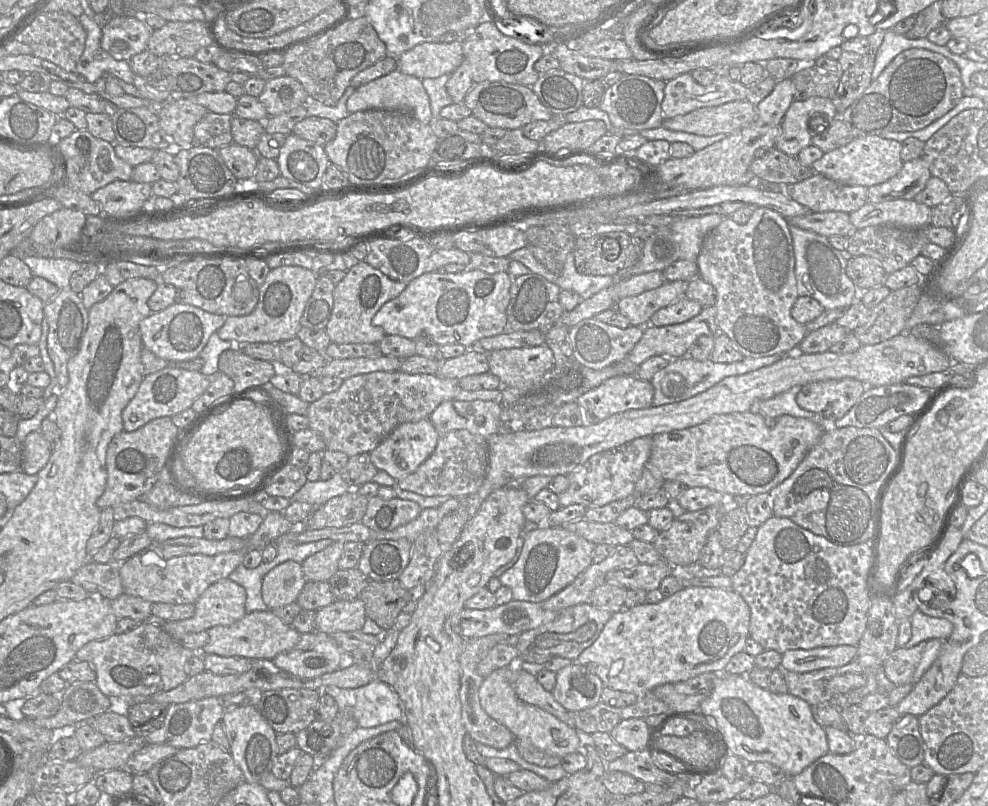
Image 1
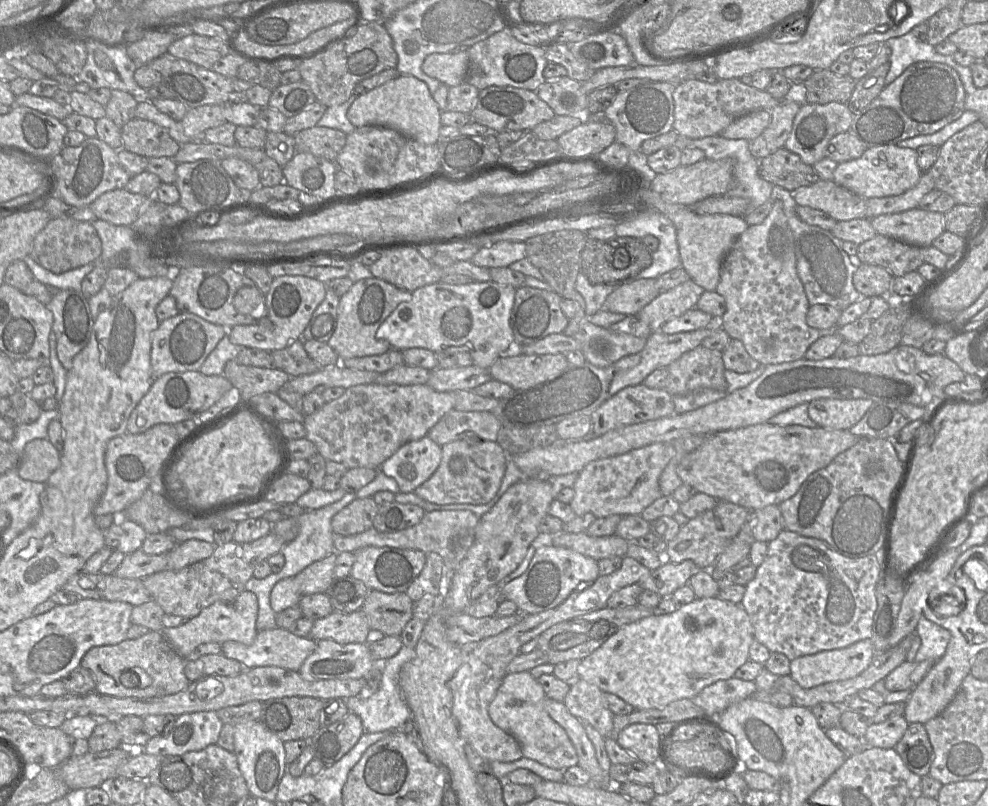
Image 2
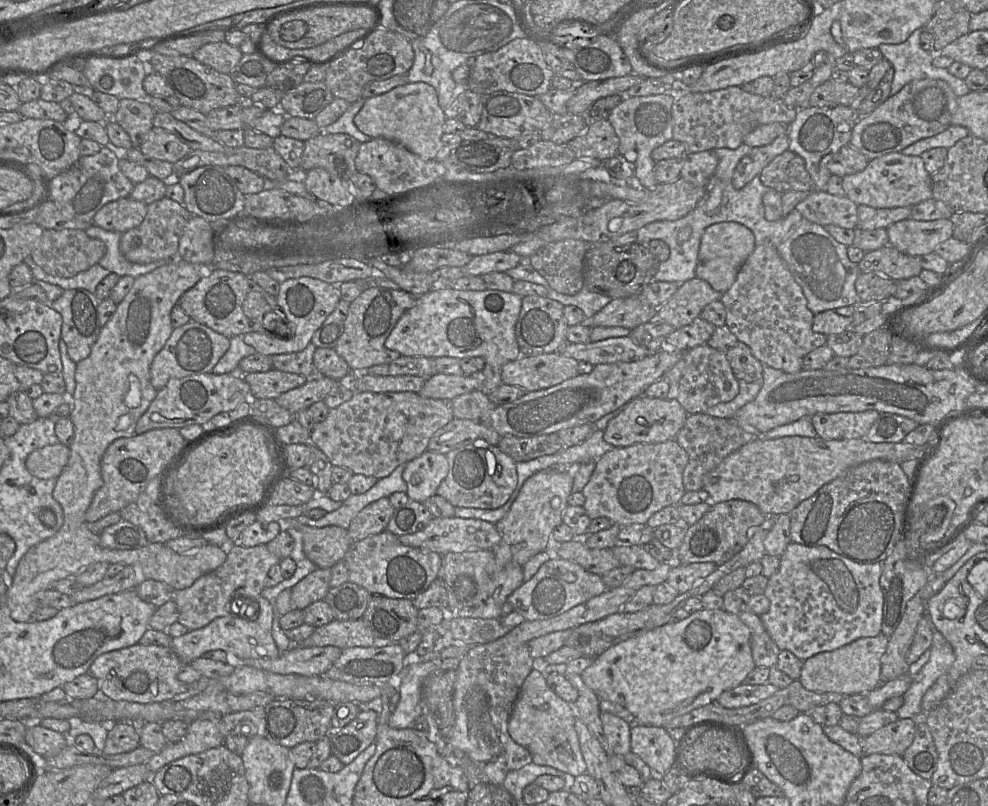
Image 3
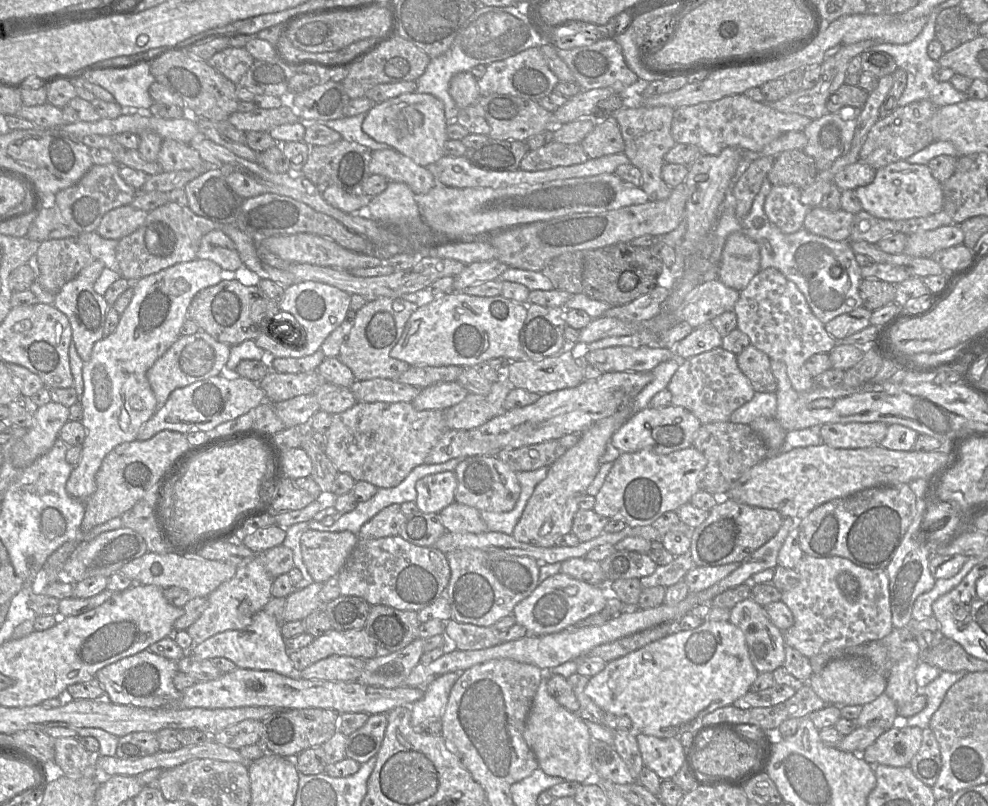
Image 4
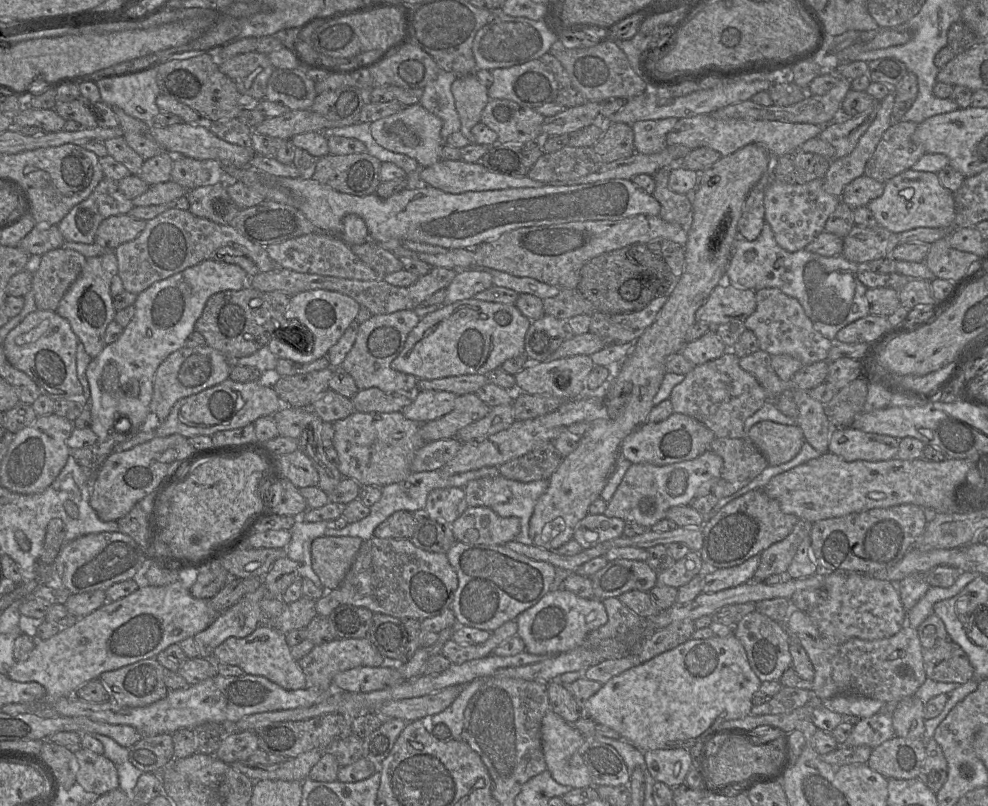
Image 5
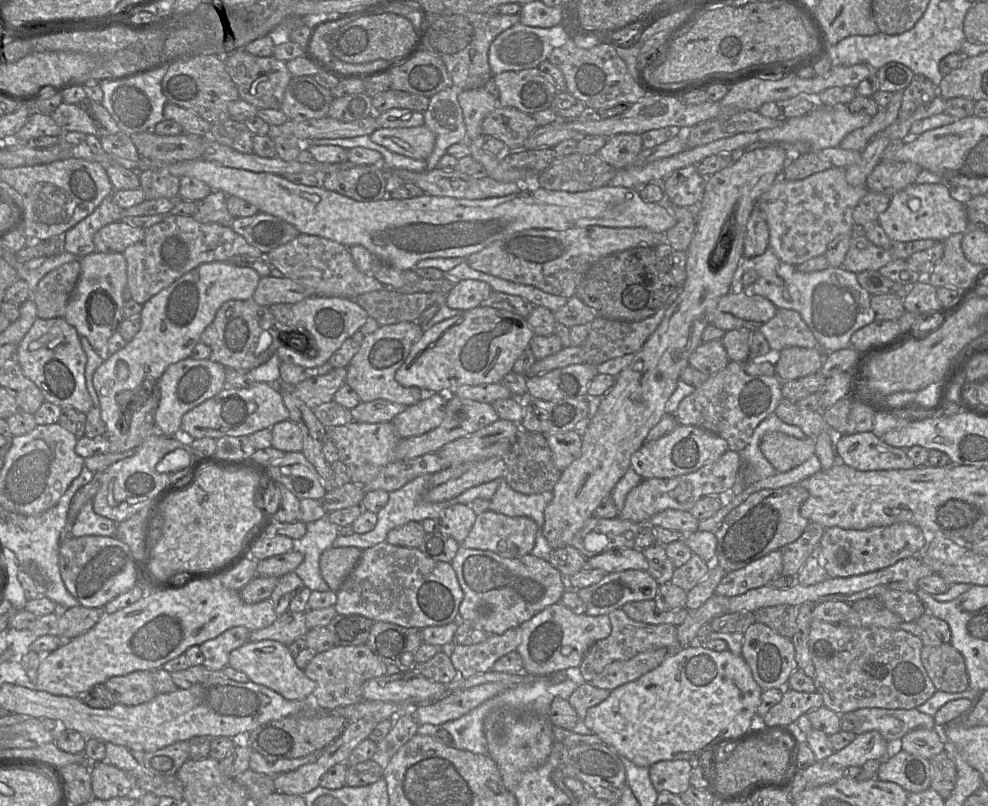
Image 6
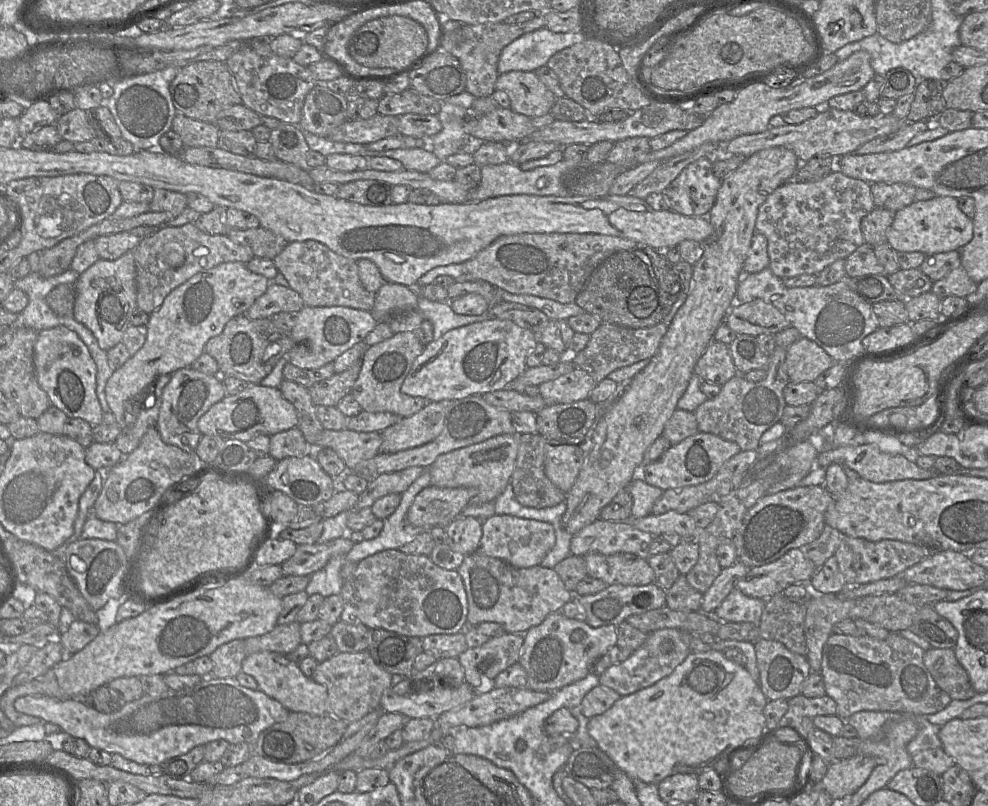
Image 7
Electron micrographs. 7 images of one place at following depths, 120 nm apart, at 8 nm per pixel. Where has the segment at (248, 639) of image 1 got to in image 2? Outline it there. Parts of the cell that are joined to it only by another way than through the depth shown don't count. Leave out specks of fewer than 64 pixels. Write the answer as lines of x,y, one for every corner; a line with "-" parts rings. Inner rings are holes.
275,627
274,629
258,631
251,645
245,645
237,641
226,641
221,644
221,649
222,654
226,657
241,662
244,669
276,666
298,672
307,657
315,651
316,643
310,637
299,637
287,629

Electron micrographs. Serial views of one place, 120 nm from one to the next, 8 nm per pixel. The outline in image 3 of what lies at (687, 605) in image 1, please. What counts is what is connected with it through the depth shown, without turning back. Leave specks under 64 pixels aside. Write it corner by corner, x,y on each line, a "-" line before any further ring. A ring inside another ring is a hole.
701,609
683,620
672,622
647,631
639,636
622,641
608,648
601,655
593,659
593,663
581,673
583,682
599,697
619,704
630,711
635,717
636,724
663,727
673,718
690,712
691,710
715,702
726,690
737,687
744,682
746,676
756,667
752,659
751,634
749,628
734,614
722,609

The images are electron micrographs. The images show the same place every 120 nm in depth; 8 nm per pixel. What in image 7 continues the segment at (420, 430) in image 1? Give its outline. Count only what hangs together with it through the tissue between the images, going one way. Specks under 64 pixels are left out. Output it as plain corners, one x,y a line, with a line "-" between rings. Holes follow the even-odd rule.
460,515
445,527
445,532
451,549
466,556
478,551
482,521
473,516

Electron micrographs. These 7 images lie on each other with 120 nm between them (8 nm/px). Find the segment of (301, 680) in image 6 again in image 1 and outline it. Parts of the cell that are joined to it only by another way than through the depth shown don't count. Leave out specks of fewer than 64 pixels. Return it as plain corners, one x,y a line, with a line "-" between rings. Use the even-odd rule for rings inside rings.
229,578
211,584
195,603
194,615
185,620
167,621
163,629
171,637
208,631
218,625
232,625
245,616
246,591

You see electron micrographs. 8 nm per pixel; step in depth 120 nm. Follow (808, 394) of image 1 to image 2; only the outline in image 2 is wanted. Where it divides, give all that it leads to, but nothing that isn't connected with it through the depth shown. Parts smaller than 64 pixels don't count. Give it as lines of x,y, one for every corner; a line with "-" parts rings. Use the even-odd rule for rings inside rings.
819,398
808,403
808,415
818,427
849,430
872,405
869,399

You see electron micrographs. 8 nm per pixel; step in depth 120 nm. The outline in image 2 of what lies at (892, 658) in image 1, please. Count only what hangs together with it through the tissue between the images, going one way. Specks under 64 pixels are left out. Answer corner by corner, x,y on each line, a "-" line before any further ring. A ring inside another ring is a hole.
904,661
884,679
888,691
912,690
926,676
935,661

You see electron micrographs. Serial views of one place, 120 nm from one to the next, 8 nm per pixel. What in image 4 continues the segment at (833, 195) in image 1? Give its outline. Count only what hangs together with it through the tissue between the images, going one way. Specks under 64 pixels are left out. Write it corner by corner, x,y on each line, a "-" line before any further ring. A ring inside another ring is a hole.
817,206
805,216
803,228
833,241
849,241
853,219
854,215
843,209
828,211

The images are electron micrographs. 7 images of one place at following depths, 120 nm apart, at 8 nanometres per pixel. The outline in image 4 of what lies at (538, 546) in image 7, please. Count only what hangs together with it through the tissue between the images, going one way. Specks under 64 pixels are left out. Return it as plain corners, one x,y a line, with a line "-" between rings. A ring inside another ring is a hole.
453,502
440,511
439,517
445,529
452,533
486,533
489,530
481,518
480,510

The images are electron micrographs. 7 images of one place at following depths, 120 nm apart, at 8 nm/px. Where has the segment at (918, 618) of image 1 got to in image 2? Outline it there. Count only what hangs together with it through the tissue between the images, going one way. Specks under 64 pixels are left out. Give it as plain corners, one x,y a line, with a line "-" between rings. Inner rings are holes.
922,614
915,629
920,636
921,646
916,654
915,661
937,661
943,657
951,639
950,632
931,622

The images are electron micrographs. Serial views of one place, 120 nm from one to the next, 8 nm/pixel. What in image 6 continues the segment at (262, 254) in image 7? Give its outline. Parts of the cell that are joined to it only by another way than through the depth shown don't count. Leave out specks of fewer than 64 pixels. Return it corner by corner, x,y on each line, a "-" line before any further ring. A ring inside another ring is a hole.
263,212
235,218
231,228
264,255
300,234
290,223

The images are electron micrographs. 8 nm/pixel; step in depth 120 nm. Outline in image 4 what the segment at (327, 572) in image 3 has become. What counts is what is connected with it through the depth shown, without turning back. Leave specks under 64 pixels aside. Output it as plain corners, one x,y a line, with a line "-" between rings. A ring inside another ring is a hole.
313,582
309,586
294,590
287,598
282,620
291,622
304,620
314,610
322,607
320,591
323,584

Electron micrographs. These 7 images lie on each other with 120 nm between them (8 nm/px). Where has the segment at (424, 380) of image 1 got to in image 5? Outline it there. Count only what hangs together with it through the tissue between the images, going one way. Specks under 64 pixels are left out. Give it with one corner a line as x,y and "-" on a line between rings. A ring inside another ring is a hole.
353,412
345,419
335,421
333,447
336,449
337,466
343,478
379,488
406,480
411,474
411,464
416,452
424,445
420,436
421,424
407,419
402,412
361,413

